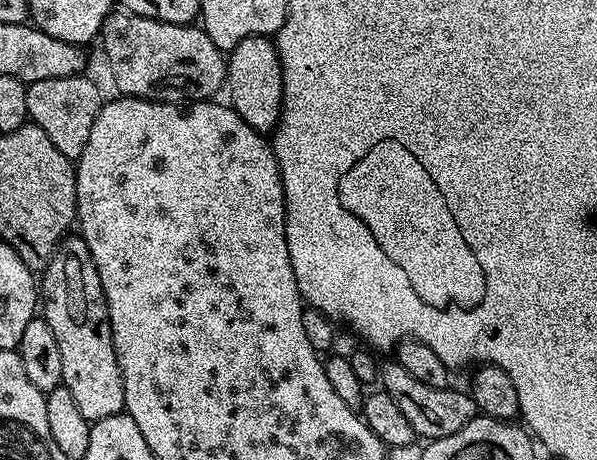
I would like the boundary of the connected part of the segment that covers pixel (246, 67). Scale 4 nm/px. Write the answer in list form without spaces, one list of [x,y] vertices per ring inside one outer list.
[[[267,36],[243,38],[227,56],[227,97],[228,103],[237,111],[239,118],[247,122],[256,132],[269,134],[276,129],[281,119],[283,98],[283,74],[281,59],[276,43]]]

